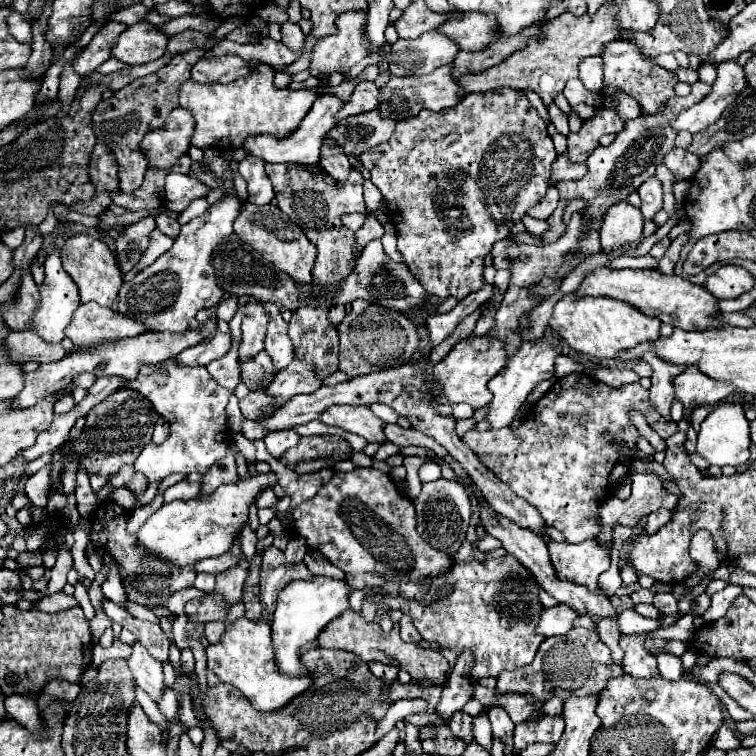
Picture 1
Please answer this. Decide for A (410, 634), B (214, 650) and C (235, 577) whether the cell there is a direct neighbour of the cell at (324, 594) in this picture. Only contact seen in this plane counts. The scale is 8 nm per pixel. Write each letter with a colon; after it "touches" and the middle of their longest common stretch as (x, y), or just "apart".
A: apart
B: touches (274, 655)
C: apart

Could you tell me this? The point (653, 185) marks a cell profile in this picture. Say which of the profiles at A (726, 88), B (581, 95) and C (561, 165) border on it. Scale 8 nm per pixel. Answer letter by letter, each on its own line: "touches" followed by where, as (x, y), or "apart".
A: apart
B: apart
C: apart

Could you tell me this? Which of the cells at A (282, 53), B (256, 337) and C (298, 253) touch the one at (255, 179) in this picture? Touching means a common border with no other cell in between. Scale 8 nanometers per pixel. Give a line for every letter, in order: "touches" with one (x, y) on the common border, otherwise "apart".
A: apart
B: apart
C: touches (258, 204)

